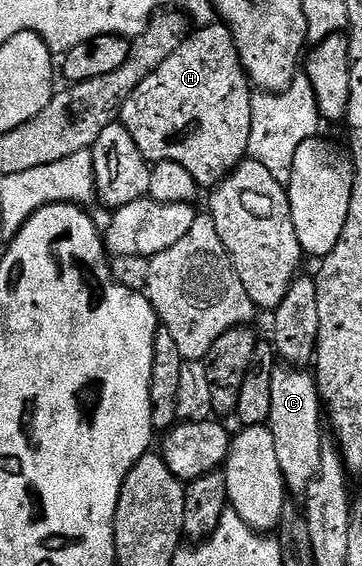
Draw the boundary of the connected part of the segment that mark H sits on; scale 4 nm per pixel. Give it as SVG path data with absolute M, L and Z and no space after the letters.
M212 21L197 31L195 28L130 93L119 122L134 137L134 145L149 164L174 161L200 188L215 189L248 155L253 94L230 29L223 22Z

